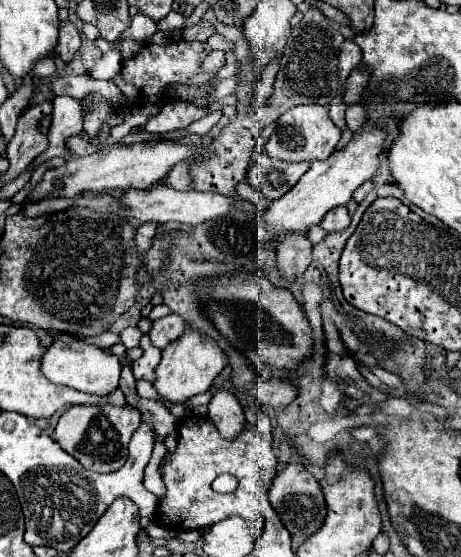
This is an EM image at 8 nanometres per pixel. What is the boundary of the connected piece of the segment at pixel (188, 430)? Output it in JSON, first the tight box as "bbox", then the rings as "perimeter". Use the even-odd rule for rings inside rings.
{"bbox":[157,415,277,531],"perimeter":[[[193,415],[189,419],[181,419],[177,449],[171,455],[169,465],[165,465],[161,471],[161,477],[167,485],[167,495],[161,503],[161,509],[157,509],[157,519],[175,531],[189,531],[215,525],[233,515],[243,519],[255,519],[255,513],[269,515],[271,505],[267,491],[277,475],[275,465],[277,457],[271,449],[269,437],[259,437],[259,431],[251,423],[245,425],[245,431],[237,439],[225,441],[217,435],[217,429],[207,417]],[[221,473],[231,473],[239,481],[239,487],[229,495],[219,495],[211,489],[211,481]]]}

